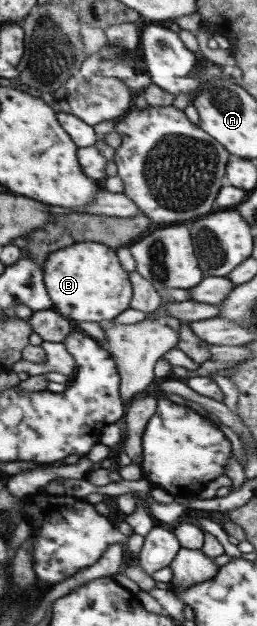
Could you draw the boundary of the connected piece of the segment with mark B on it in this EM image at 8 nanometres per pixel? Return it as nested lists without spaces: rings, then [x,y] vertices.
[[[96,242],[77,243],[49,253],[42,264],[42,282],[59,316],[75,322],[111,321],[129,307],[132,287],[113,249]]]

